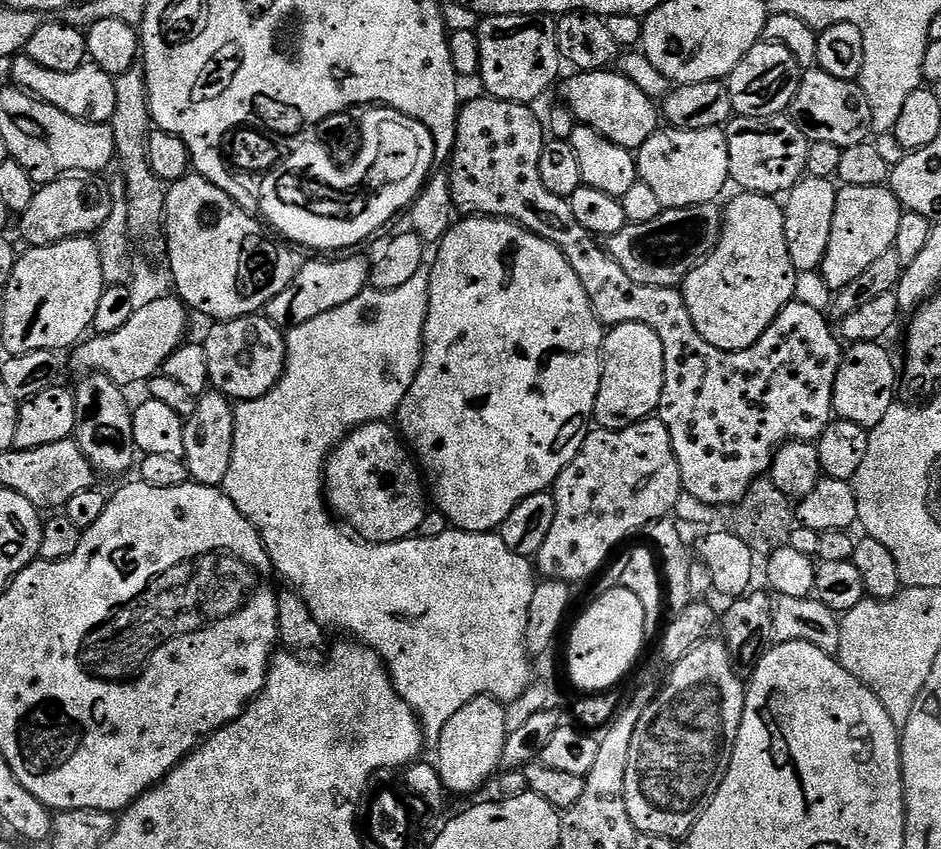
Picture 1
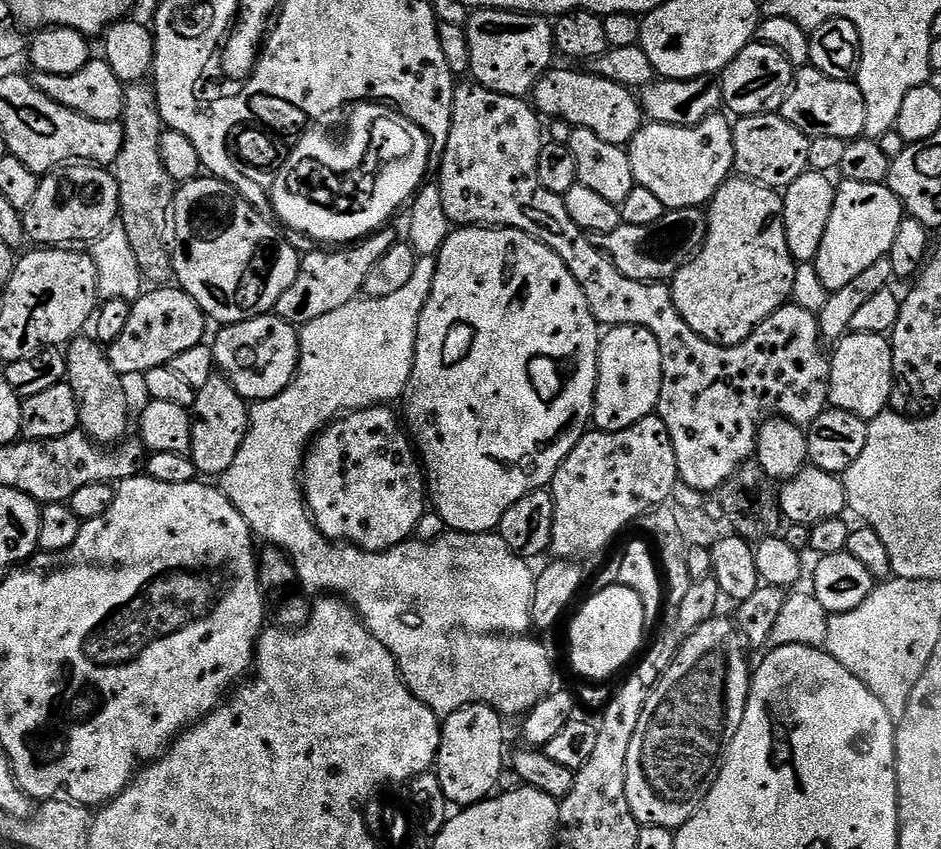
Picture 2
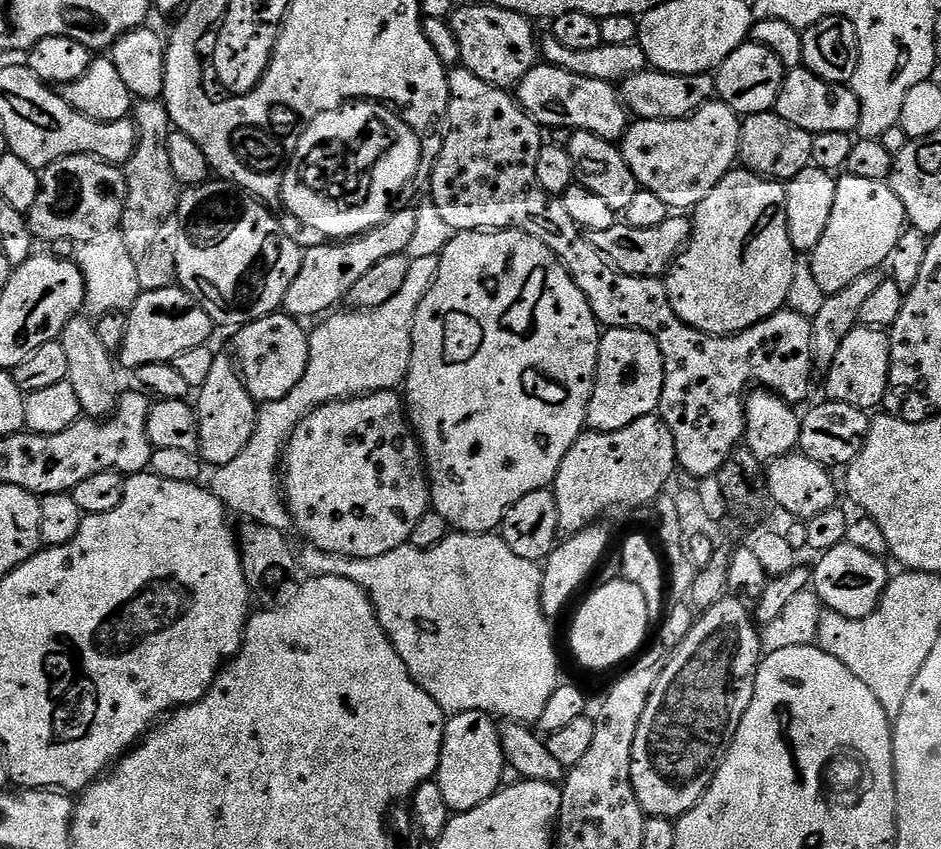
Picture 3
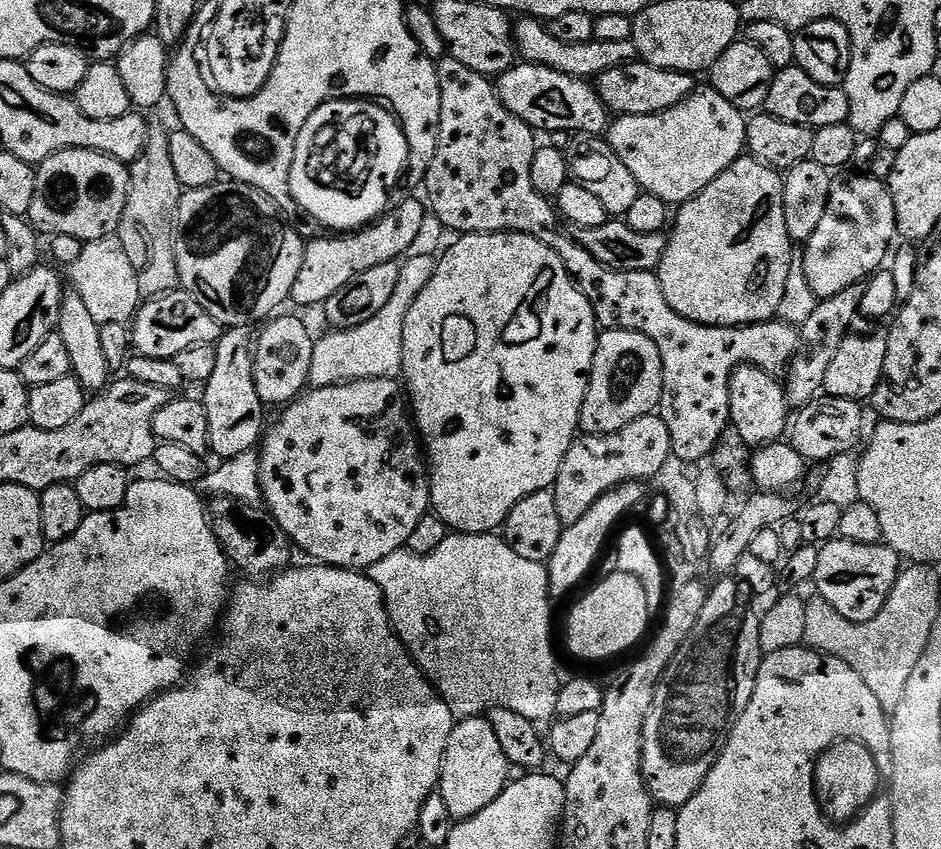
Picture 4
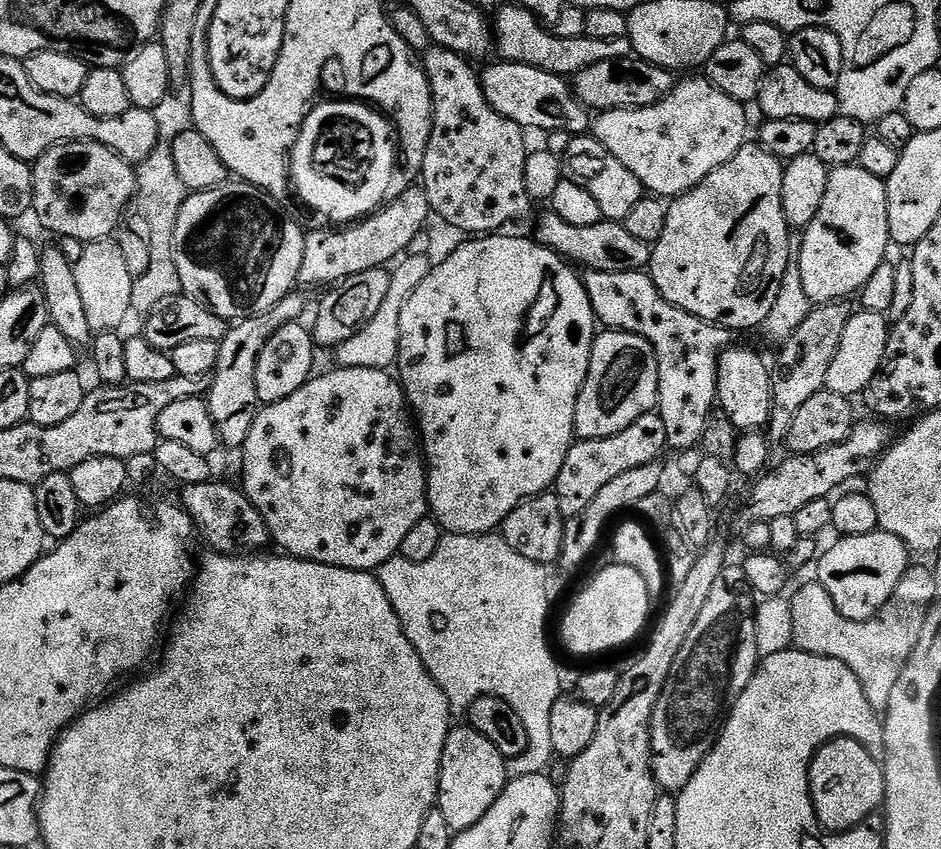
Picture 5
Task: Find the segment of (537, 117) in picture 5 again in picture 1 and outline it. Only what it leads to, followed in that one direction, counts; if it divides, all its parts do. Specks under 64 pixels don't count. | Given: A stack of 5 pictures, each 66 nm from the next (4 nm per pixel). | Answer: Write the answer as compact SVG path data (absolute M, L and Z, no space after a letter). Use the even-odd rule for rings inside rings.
M619 70L576 72L566 80L559 85L563 107L572 111L576 121L598 130L598 134L610 138L610 142L629 150L639 150L646 138L658 130L662 116L657 101L642 94L642 90L638 90L638 86L634 86L634 82Z

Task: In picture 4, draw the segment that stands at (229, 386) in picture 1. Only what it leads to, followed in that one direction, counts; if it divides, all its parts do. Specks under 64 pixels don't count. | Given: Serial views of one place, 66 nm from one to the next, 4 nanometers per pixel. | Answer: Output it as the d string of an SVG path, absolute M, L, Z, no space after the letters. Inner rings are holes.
M279 316L269 319L259 329L259 331L261 330L260 336L258 332L254 340L254 355L252 357L254 362L254 386L258 388L258 398L262 398L262 402L266 406L272 406L272 404L287 406L309 387L310 362L314 358L314 350L316 349L314 335L312 336L311 330L298 317Z

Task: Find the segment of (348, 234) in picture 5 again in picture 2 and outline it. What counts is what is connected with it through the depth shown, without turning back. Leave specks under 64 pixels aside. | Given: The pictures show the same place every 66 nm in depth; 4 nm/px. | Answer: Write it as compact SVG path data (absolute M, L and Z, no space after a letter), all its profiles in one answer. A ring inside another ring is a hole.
M388 230L375 231L373 234L351 246L341 247L341 252L304 252L300 261L298 278L290 285L290 290L278 298L274 309L275 315L281 316L287 324L303 326L314 322L314 318L322 318L322 314L330 314L330 310L338 310L338 306L346 306L357 299L364 291L364 283L374 270L374 266L397 243L398 236Z

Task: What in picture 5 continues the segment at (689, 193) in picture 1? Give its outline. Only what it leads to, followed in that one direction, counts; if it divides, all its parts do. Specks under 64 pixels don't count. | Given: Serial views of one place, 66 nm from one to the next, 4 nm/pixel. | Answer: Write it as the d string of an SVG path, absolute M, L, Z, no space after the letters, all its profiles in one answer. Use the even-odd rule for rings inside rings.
M707 78L681 79L670 95L654 106L599 113L591 121L590 132L610 154L614 154L614 158L618 158L618 162L622 162L622 166L626 166L626 170L630 170L630 174L634 174L634 178L638 178L645 193L657 198L675 198L698 186L744 147L749 139L748 116L744 112L747 112L745 105L730 98L730 94L722 94L722 90L715 88Z

